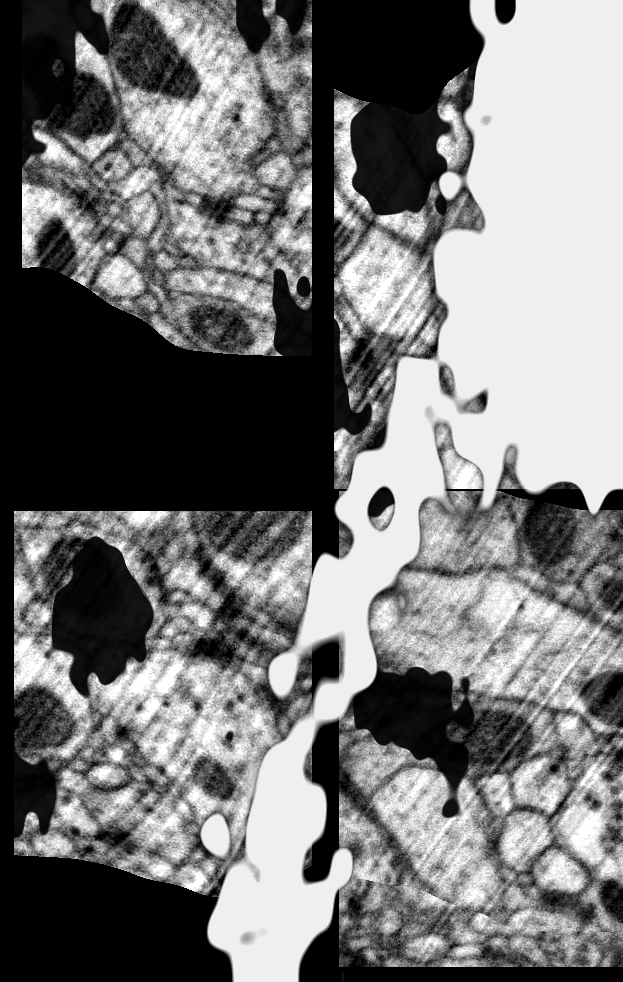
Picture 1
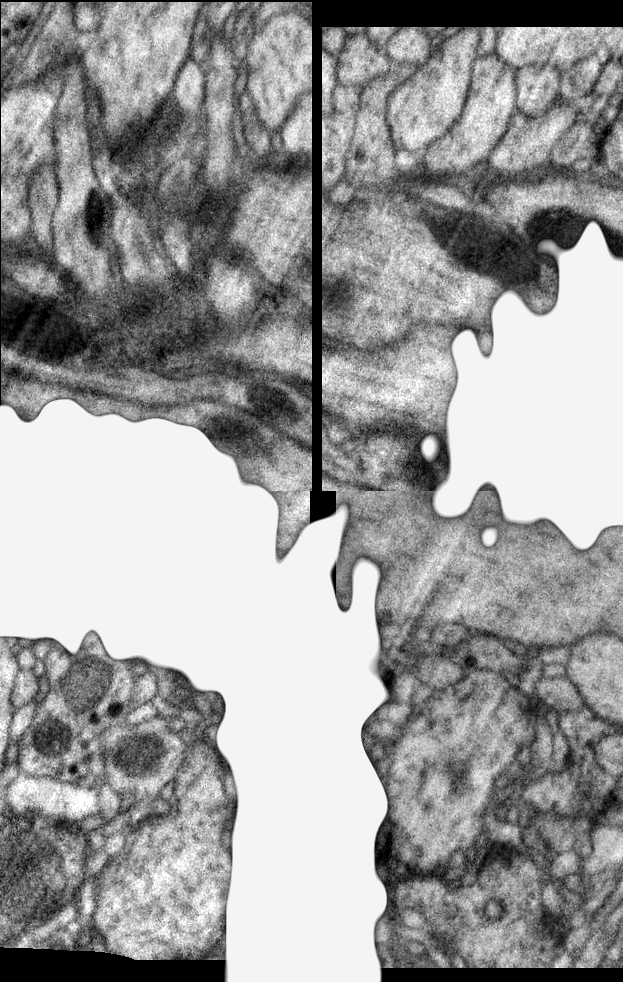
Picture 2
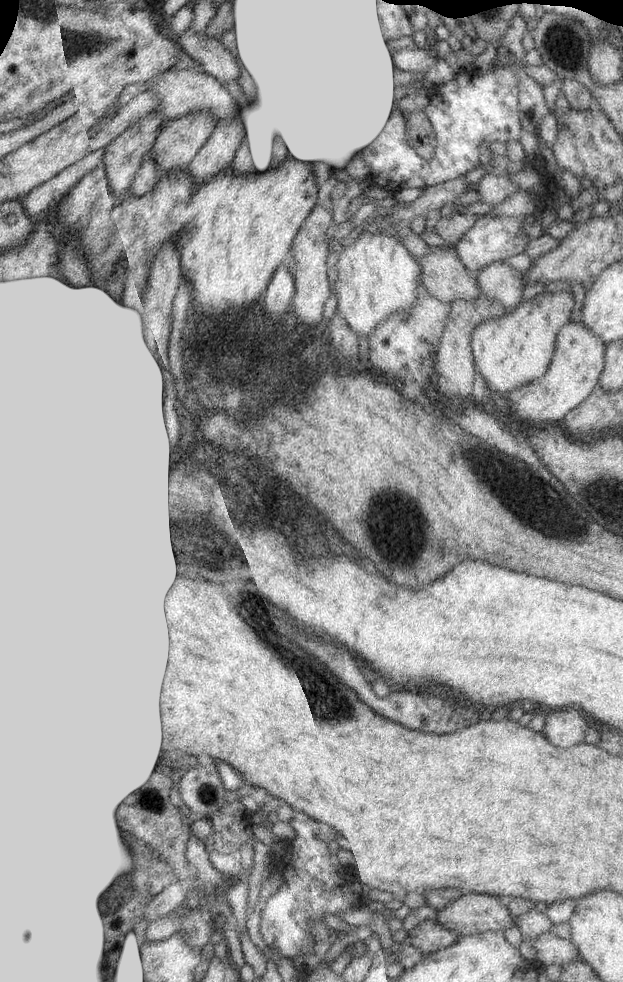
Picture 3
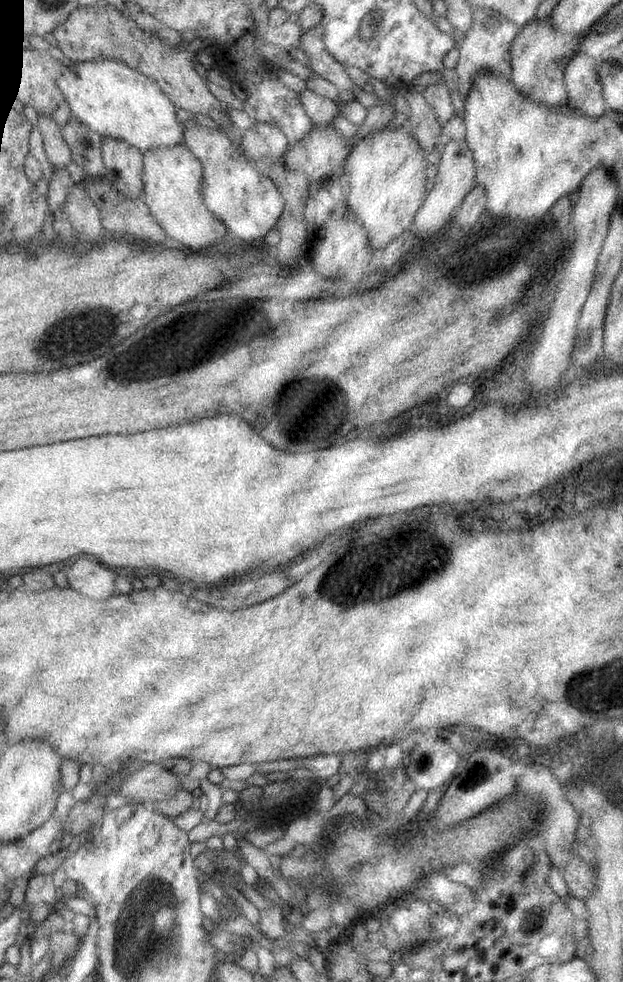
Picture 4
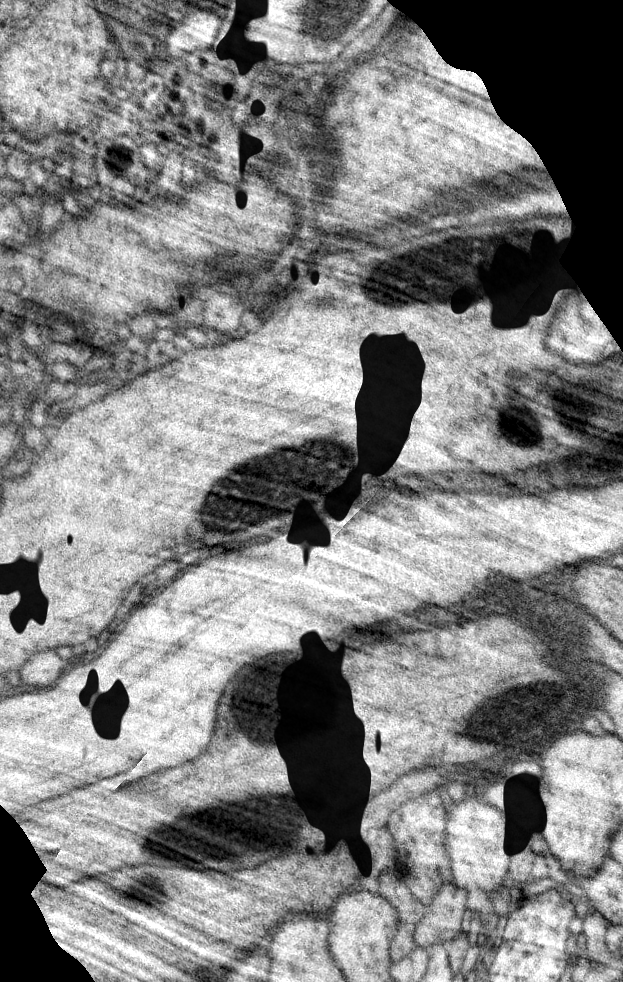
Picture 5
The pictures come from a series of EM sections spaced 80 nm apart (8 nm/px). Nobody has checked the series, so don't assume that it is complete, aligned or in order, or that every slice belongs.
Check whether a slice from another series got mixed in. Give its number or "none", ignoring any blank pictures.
1

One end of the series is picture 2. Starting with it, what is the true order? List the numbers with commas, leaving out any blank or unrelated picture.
2, 3, 4, 5

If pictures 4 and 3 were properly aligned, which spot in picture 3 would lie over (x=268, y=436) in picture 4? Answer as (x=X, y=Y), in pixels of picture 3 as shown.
(x=434, y=570)

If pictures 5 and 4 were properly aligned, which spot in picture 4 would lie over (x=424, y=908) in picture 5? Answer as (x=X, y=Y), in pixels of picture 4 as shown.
(x=307, y=169)

